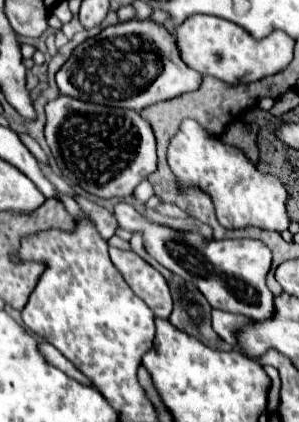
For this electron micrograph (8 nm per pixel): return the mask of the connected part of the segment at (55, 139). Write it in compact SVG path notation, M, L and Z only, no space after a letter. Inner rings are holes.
M67 95L45 105L45 141L61 169L75 187L97 197L129 197L133 189L157 169L155 135L137 111L113 109L79 101Z

